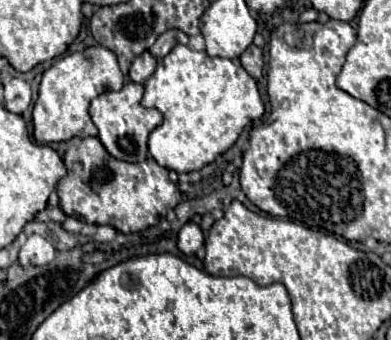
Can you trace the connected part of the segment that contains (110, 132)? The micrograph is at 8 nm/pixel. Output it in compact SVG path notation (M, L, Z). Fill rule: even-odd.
M126 82L122 90L104 92L90 102L90 116L100 132L98 138L108 150L108 154L132 164L140 164L148 158L148 136L156 126L162 124L162 114L158 110L148 110L140 106L142 92L144 88L140 84Z

